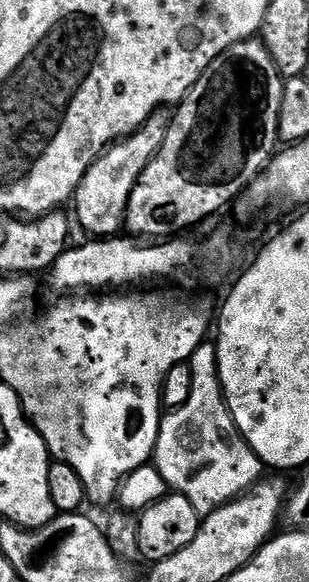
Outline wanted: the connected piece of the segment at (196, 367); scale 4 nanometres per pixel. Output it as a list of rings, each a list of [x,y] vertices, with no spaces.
[[[204,342],[192,354],[190,362],[194,377],[190,397],[186,397],[186,405],[161,418],[154,466],[158,473],[162,473],[169,488],[177,495],[184,495],[203,517],[260,482],[262,464],[244,439],[244,434],[236,428],[228,402],[224,399],[215,342]]]

